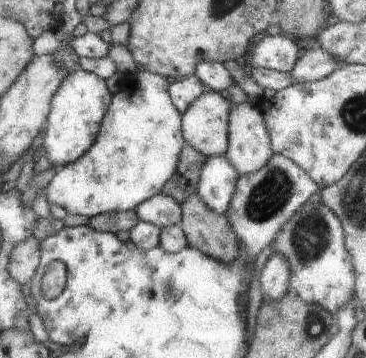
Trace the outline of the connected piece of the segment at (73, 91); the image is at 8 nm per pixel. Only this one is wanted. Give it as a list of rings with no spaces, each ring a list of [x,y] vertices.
[[[80,66],[64,77],[64,81],[52,97],[47,124],[40,139],[46,159],[53,166],[70,165],[92,149],[112,100],[112,91],[108,89],[104,80],[92,73],[86,73]]]

